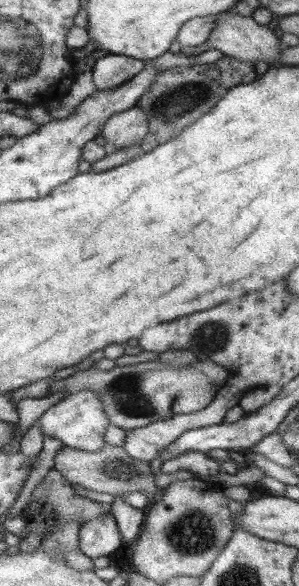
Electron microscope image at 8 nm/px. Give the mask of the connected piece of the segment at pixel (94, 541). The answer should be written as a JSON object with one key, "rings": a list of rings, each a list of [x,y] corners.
{"rings":[[[109,510],[104,512],[102,516],[97,516],[81,524],[79,528],[80,549],[93,560],[99,556],[109,556],[113,554],[113,552],[123,544],[123,541],[121,531],[117,526],[117,521],[115,521],[115,518]]]}

